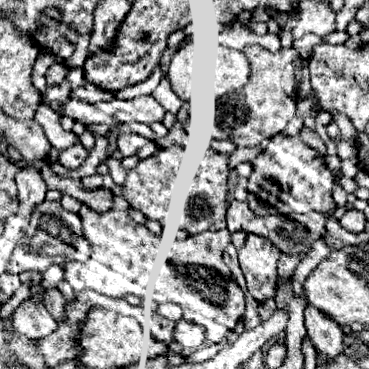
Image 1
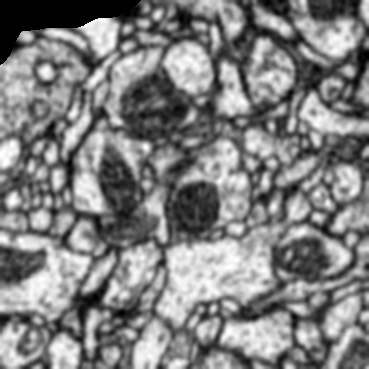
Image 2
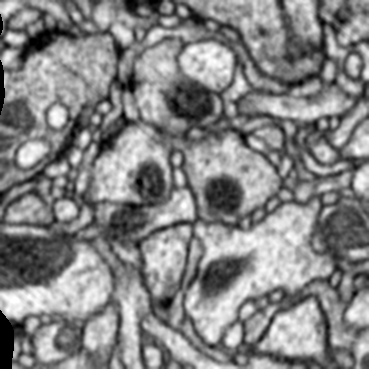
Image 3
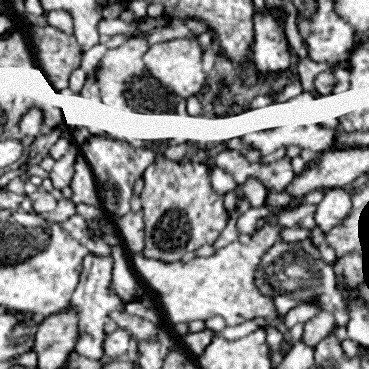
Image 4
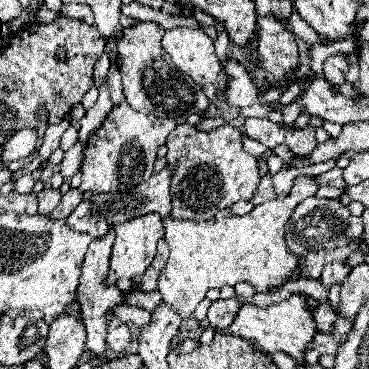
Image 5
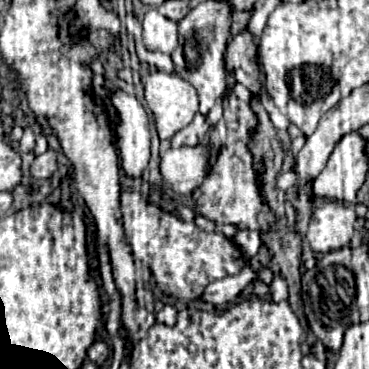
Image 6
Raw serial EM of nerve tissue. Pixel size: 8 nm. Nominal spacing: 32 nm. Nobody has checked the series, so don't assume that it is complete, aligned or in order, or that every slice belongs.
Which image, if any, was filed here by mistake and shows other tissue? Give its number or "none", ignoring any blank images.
6

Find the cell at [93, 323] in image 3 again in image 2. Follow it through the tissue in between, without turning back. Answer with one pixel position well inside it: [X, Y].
[65, 354]

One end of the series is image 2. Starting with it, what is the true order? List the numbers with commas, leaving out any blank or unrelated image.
2, 5, 4, 3, 1

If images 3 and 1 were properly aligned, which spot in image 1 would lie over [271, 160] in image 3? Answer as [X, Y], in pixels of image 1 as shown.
[130, 168]

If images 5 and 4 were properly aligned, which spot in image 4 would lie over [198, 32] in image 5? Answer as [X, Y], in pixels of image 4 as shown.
[186, 40]

